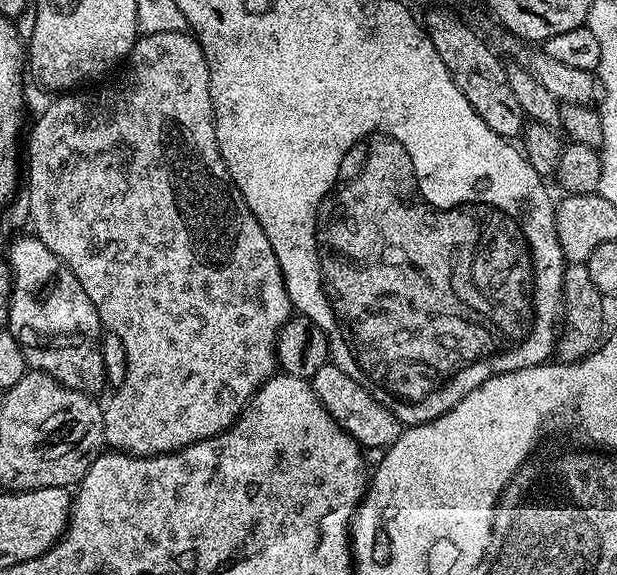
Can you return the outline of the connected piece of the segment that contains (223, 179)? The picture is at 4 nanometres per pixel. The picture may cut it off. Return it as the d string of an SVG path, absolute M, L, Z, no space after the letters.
M187 31L143 33L142 36L136 40L134 47L131 48L130 58L126 64L122 66L122 69L123 74L121 74L112 85L107 85L104 89L88 88L86 91L67 91L62 95L56 96L59 98L36 119L35 126L31 129L31 138L29 138L28 141L26 138L25 141L25 165L26 157L28 165L28 169L27 165L25 169L25 185L27 181L28 187L31 188L27 193L27 213L31 216L30 232L37 239L41 239L41 243L45 243L45 247L49 247L49 251L53 251L53 255L57 255L61 258L69 267L69 271L73 271L77 283L81 283L81 287L85 287L85 295L89 295L89 299L95 305L100 326L102 326L106 332L112 333L113 335L121 335L121 343L125 343L125 355L127 356L125 383L121 383L114 392L112 392L115 394L112 395L111 402L106 402L103 411L104 442L106 442L112 450L120 453L130 453L136 457L156 457L162 453L176 453L178 449L189 447L201 439L209 439L213 435L223 433L238 419L240 413L242 413L244 407L247 405L247 402L251 400L251 396L276 372L275 340L279 338L279 332L283 324L292 317L293 306L287 294L287 289L283 285L283 272L277 263L277 255L273 251L273 247L269 243L269 239L265 235L261 223L257 223L253 211L249 211L249 207L245 203L241 191L237 191L237 187L233 183L233 179L221 159L221 151L217 147L217 135L215 134L215 112L213 111L213 103L211 102L209 67L205 63L205 55L201 51L198 40Z

